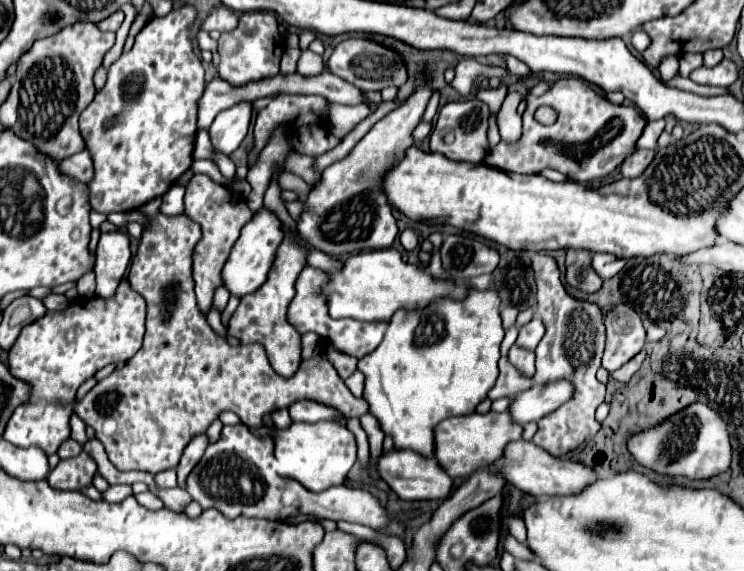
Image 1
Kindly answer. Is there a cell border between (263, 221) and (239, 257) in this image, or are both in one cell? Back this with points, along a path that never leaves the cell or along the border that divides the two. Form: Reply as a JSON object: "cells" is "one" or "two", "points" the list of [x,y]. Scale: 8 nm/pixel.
{"cells":"one","points":[[249,241],[243,259]]}

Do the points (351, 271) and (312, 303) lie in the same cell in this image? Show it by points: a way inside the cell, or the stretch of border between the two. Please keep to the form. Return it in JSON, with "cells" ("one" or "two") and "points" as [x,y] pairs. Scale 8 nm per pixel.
{"cells":"two","points":[[323,271],[326,280],[322,284],[320,292],[326,299],[328,314],[333,319],[351,318],[368,322],[388,322]]}

